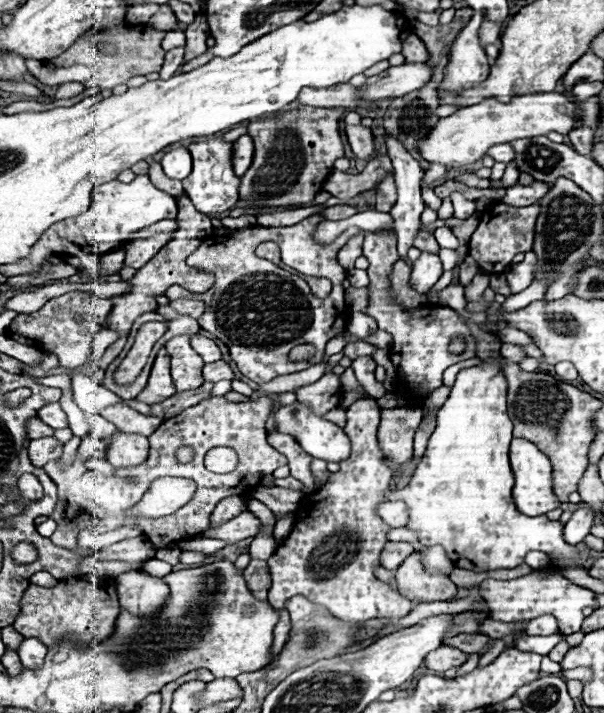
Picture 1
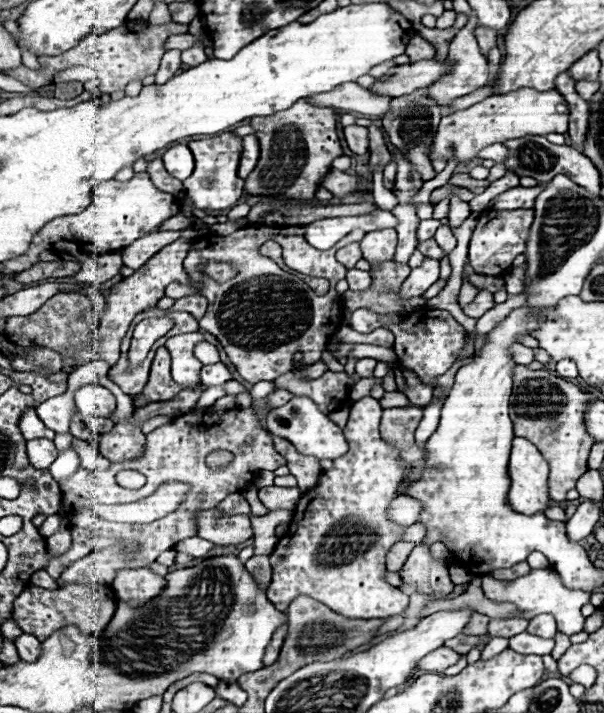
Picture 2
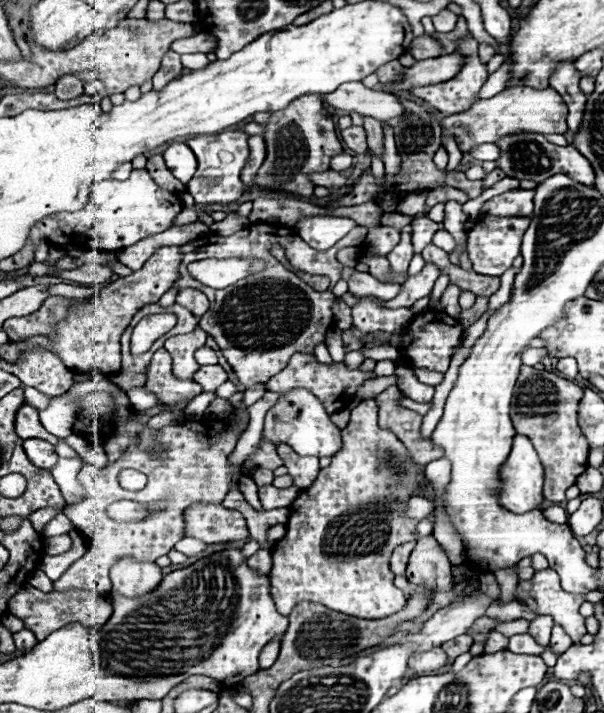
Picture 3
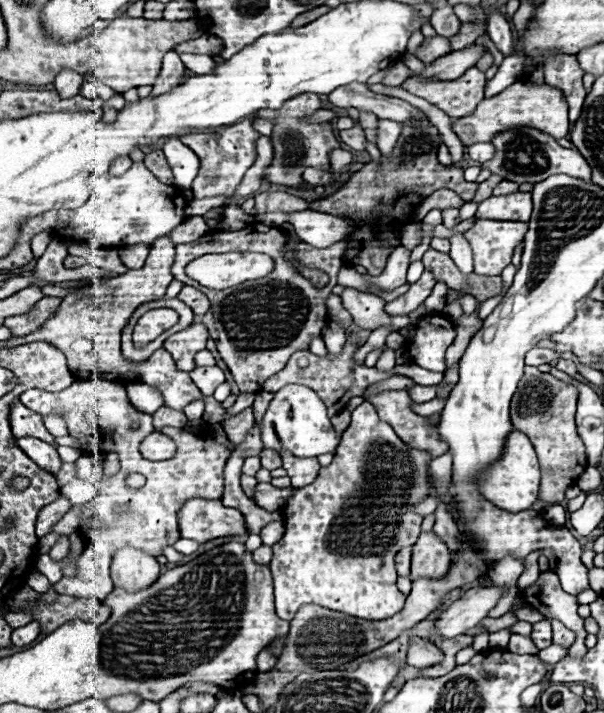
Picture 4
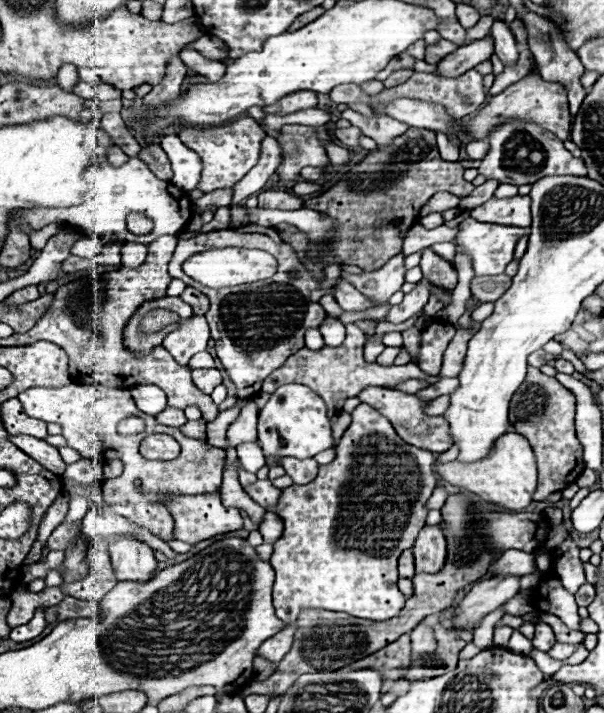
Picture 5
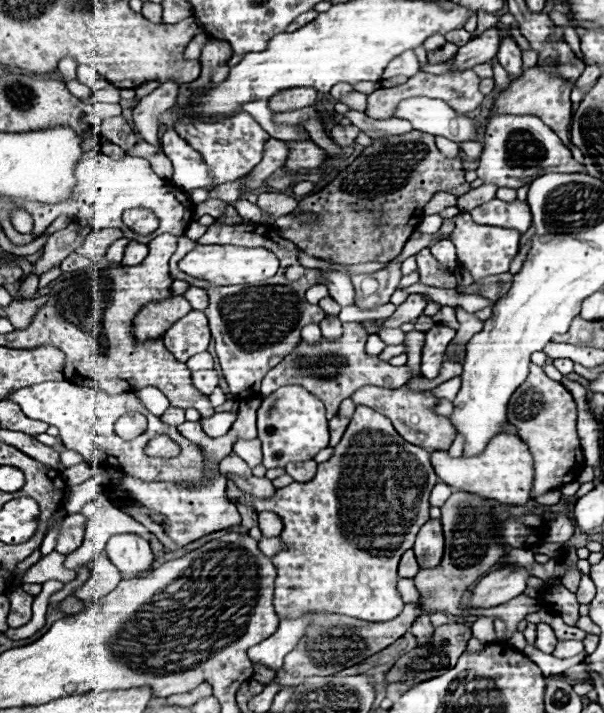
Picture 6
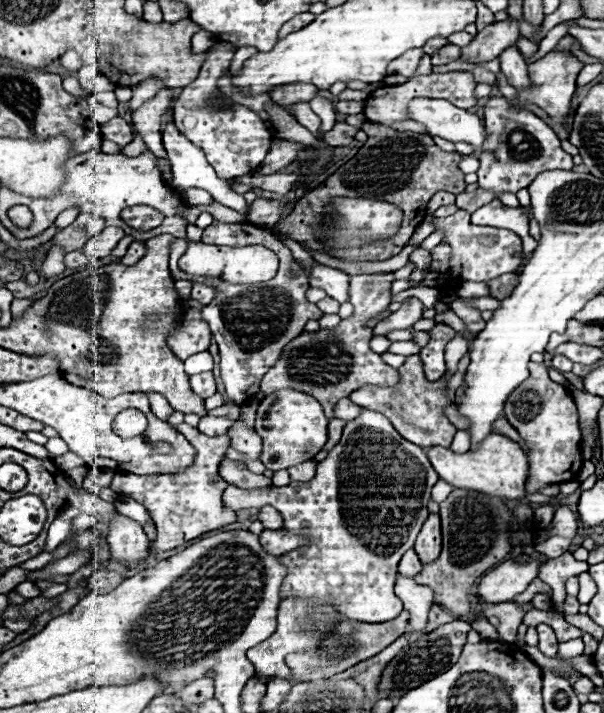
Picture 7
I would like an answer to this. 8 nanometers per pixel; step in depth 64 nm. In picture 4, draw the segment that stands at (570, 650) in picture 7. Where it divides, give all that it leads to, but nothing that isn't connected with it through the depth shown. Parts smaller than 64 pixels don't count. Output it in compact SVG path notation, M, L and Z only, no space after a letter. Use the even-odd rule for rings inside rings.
M552 644L552 646L548 646L546 650L540 650L540 652L538 652L538 656L540 656L542 660L550 662L550 664L556 664L556 662L560 662L560 660L562 660L566 654L568 654L568 648L564 648L564 646L558 646L558 644Z

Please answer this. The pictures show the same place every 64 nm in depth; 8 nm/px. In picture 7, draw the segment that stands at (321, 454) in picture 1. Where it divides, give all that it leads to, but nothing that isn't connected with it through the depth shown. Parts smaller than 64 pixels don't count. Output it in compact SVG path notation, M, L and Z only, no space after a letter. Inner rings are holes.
M284 388L274 394L268 394L260 402L254 422L254 430L262 436L260 462L268 470L284 470L302 464L306 460L312 460L326 444L328 438L326 426L328 426L328 418L324 416L320 402L314 400L312 396L292 388Z

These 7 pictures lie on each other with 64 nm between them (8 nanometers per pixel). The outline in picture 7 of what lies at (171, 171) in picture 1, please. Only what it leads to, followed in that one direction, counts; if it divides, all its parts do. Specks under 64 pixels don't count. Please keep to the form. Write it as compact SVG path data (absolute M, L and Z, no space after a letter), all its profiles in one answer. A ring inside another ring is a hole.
M166 122L164 130L162 130L162 140L164 140L164 148L168 152L168 160L172 164L172 176L174 176L172 178L172 186L174 188L180 188L180 190L184 190L184 188L204 188L222 206L228 206L228 208L238 210L242 214L248 214L248 204L244 202L244 198L230 188L228 180L220 180L216 176L216 172L208 164L204 152L200 152L200 148L196 148L196 144L192 144L184 134L180 134L180 130L174 126L174 122Z

